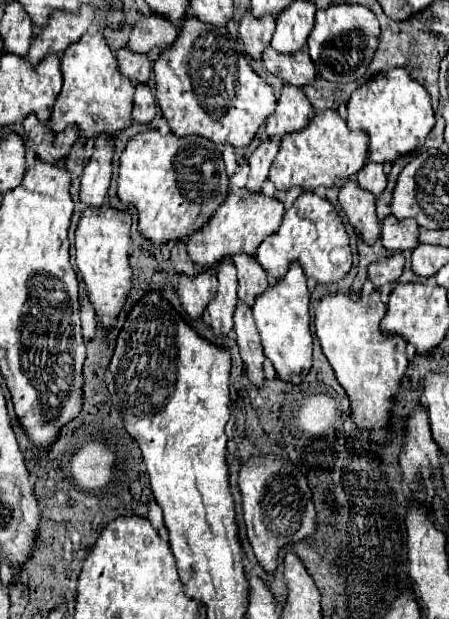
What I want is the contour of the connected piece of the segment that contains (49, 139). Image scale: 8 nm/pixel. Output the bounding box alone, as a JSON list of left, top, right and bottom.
[23,114,77,162]

